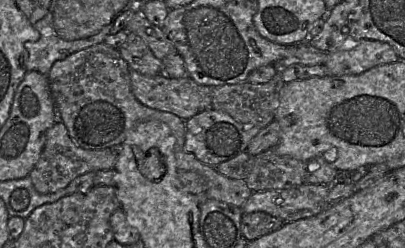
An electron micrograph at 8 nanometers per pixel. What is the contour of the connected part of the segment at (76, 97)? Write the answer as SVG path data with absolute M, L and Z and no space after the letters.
M104 43L73 53L53 64L47 76L52 98L75 144L86 150L118 149L129 131L138 123L161 121L169 126L175 137L175 160L178 170L196 172L203 176L208 185L208 199L242 208L252 194L246 181L227 178L216 168L199 161L194 154L186 152L185 121L172 113L142 105L132 93L130 72L119 50Z

